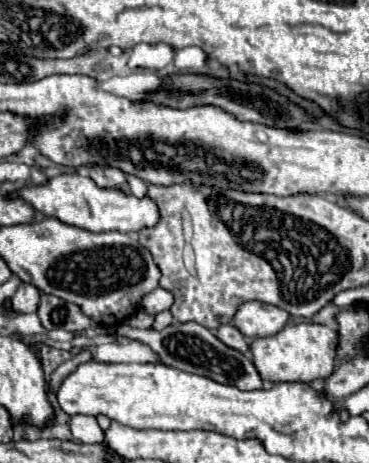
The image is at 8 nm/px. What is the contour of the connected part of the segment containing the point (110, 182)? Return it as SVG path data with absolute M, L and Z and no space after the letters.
M89 166L89 178L93 182L97 182L97 186L101 188L119 188L129 192L129 184L127 184L127 176L111 166Z

